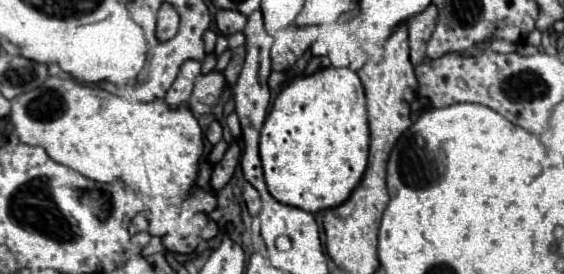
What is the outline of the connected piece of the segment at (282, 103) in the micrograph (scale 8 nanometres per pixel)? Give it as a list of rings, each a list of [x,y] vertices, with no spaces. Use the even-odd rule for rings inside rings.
[[[326,68],[312,76],[298,76],[274,100],[260,134],[260,160],[266,186],[278,202],[312,214],[340,206],[364,176],[368,144],[364,88],[356,72],[348,68]]]

